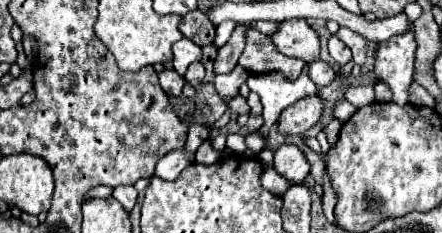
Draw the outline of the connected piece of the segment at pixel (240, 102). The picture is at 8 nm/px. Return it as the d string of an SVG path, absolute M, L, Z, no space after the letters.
M234 96L226 102L226 108L230 112L236 112L236 114L248 114L248 104L246 104L246 98L242 96Z

